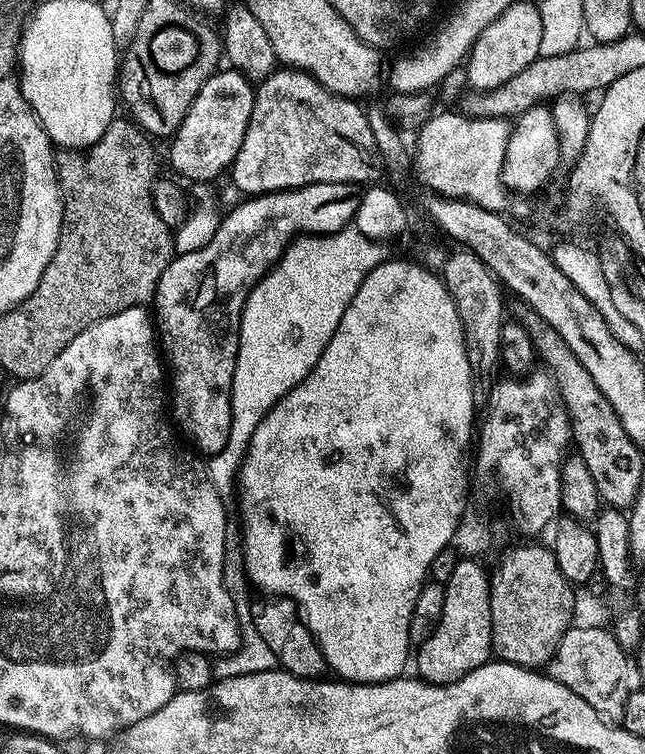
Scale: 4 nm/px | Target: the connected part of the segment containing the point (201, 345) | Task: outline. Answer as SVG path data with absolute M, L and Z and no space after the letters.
M318 182L287 192L256 194L245 200L248 200L245 204L238 205L229 216L227 213L223 217L213 240L206 246L193 253L173 255L166 270L162 270L162 278L156 287L154 327L170 373L170 408L179 431L184 431L196 443L197 453L208 458L224 449L226 438L230 438L232 383L240 345L240 321L250 289L277 264L297 234L323 234L349 227L356 215L358 192L350 184Z

